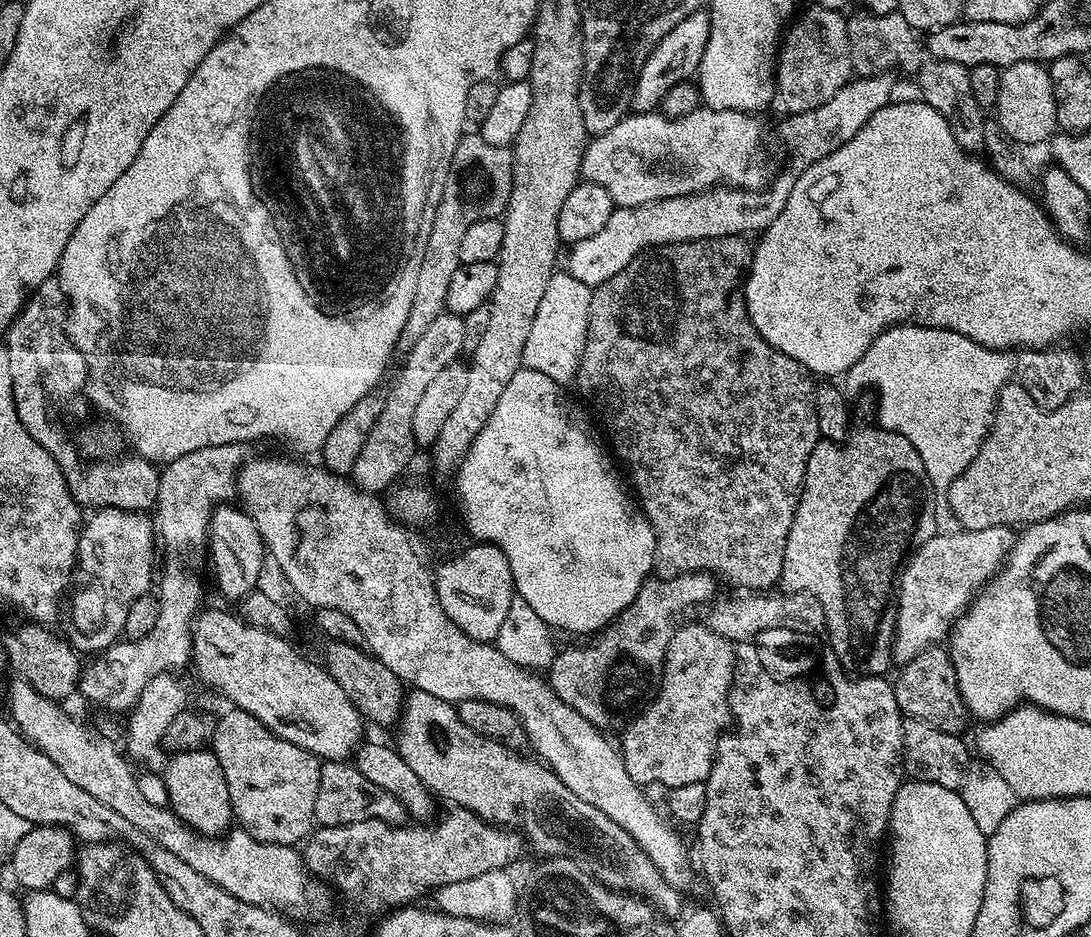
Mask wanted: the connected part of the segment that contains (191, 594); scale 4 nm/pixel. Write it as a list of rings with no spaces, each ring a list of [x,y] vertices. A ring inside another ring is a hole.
[[[180,572],[173,576],[159,577],[158,615],[156,627],[151,632],[139,637],[135,642],[117,642],[99,653],[92,665],[83,669],[78,685],[79,695],[90,705],[97,704],[100,708],[110,708],[123,713],[131,709],[142,690],[148,685],[157,670],[164,670],[168,659],[185,659],[186,647],[190,640],[192,625],[201,611],[200,603],[204,600],[204,588],[196,580],[184,580]]]

